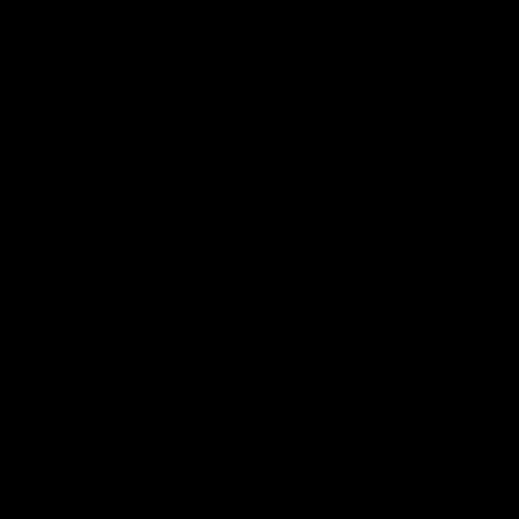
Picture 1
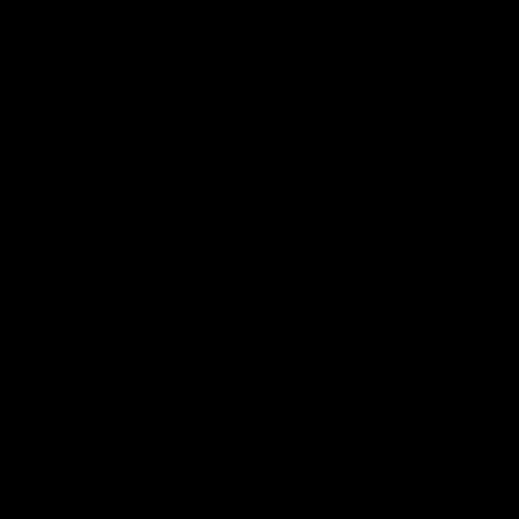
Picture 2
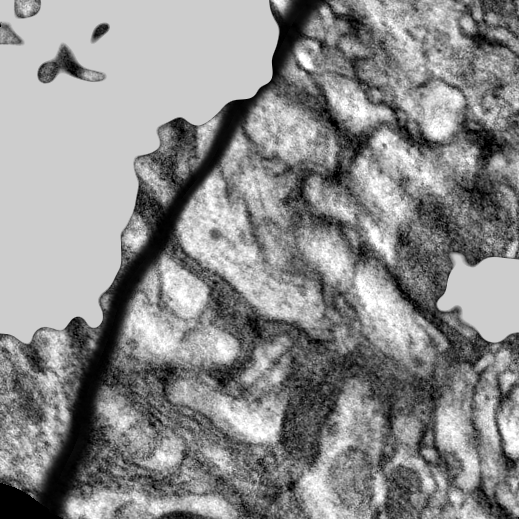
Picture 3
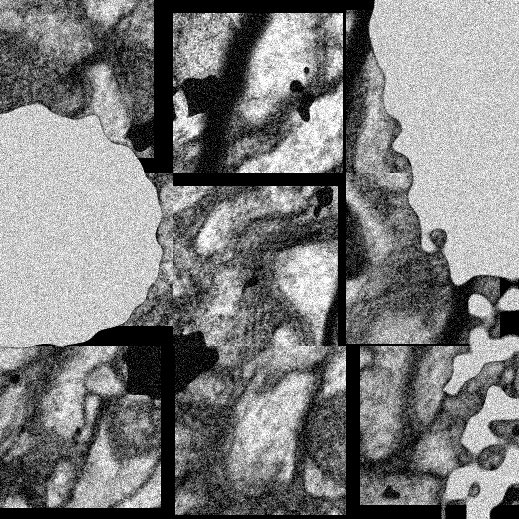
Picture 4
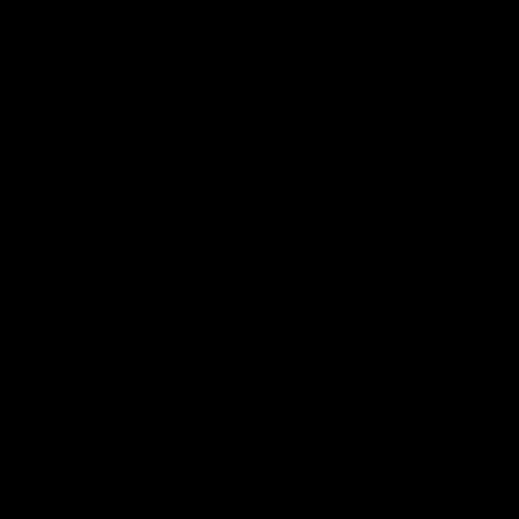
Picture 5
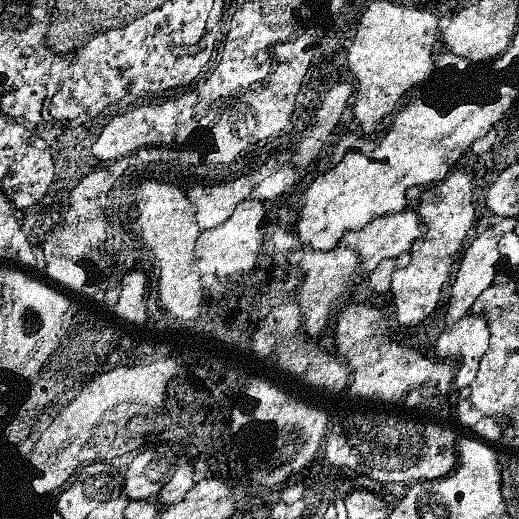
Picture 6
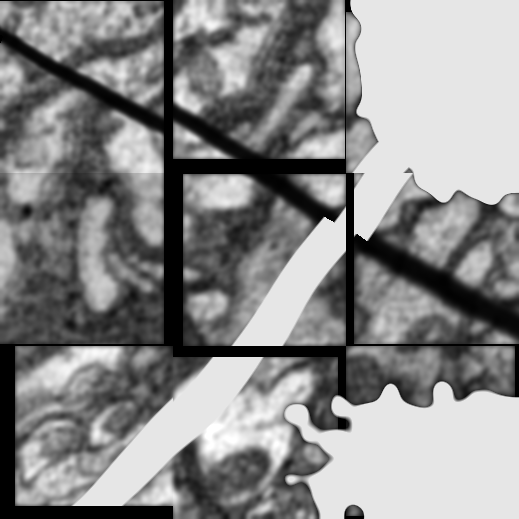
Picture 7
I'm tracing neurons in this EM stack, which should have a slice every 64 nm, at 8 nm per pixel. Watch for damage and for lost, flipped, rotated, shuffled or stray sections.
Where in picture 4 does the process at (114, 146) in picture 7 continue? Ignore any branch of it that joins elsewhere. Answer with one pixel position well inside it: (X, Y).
(310, 277)

